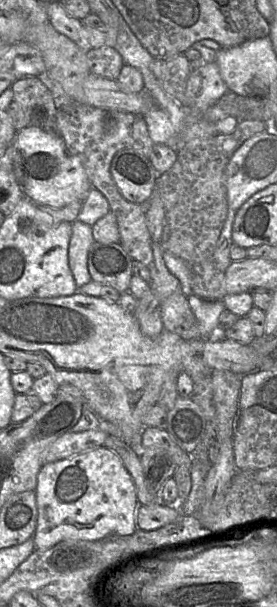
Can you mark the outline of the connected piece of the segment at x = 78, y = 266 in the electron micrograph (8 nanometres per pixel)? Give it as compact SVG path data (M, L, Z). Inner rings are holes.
M78 220L72 222L68 263L78 288L92 281L87 261L88 251L94 242L92 226Z

